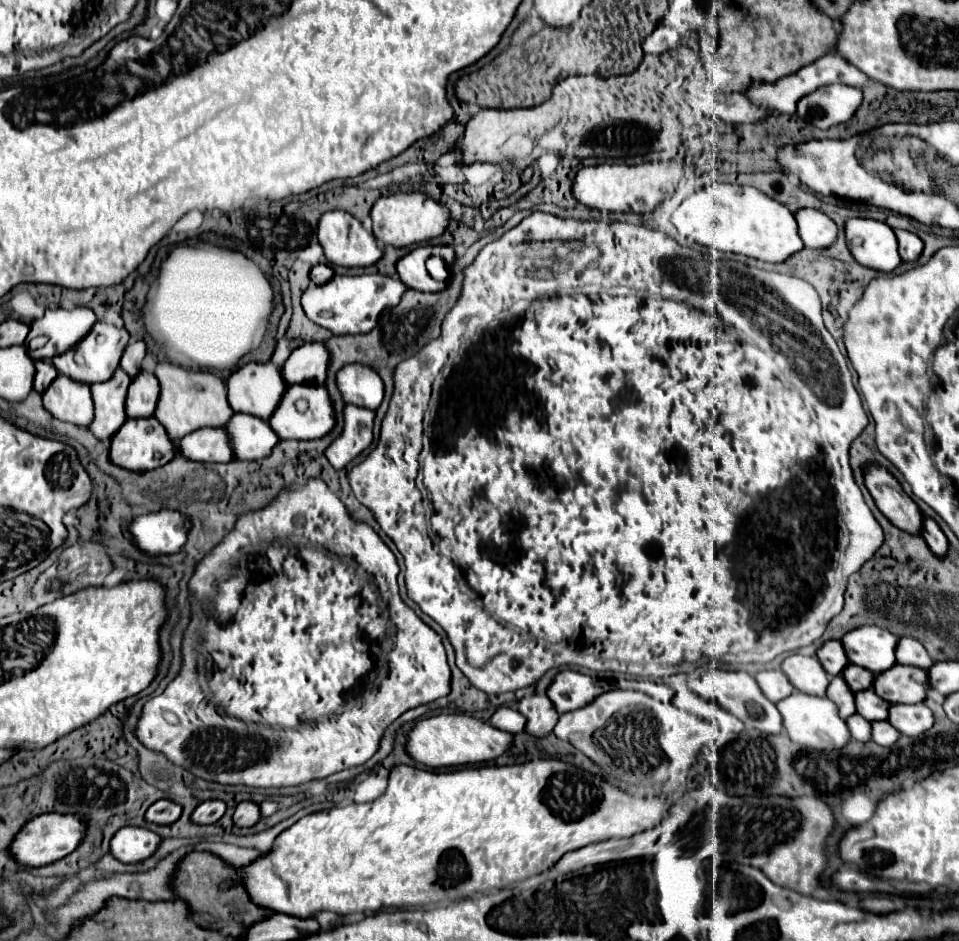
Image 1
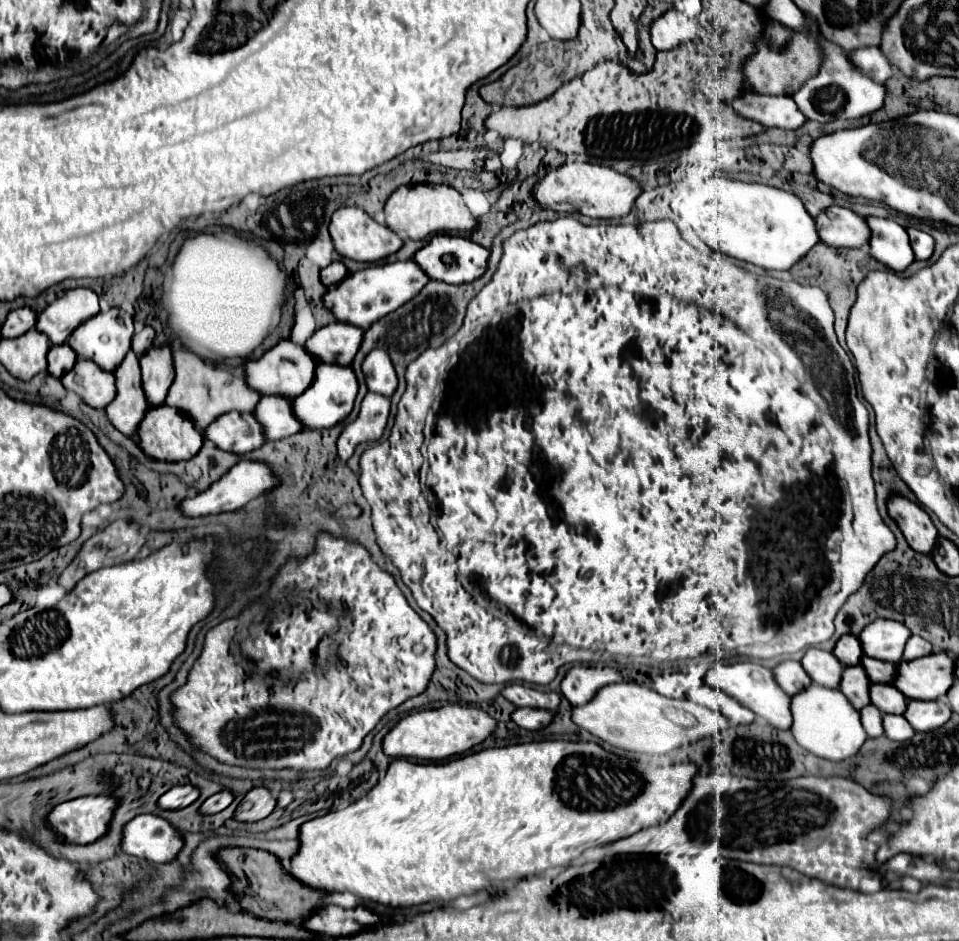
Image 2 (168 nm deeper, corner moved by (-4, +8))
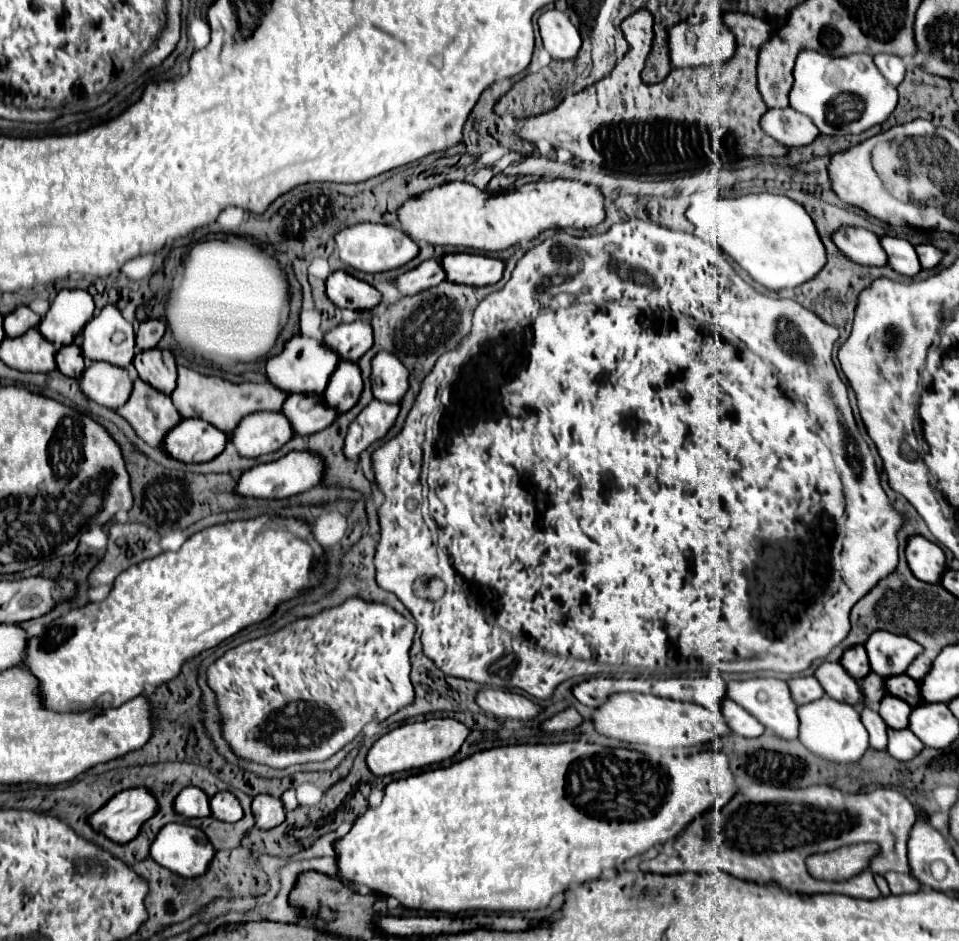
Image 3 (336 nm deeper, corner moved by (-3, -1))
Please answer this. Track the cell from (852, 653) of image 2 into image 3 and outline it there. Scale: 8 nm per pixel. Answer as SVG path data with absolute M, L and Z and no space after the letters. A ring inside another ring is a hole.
M851 646L851 648L847 648L843 658L839 660L839 664L855 680L861 680L863 676L869 674L869 660L867 660L867 652L865 652L863 646Z

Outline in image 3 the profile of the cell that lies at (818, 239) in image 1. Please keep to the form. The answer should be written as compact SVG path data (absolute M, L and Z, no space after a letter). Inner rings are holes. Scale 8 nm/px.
M841 226L833 234L835 246L853 262L861 266L885 266L887 256L879 244L879 236L865 228Z

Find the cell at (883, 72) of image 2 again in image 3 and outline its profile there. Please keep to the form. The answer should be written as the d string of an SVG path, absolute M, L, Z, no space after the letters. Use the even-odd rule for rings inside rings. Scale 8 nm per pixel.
M879 54L873 58L875 66L879 68L879 72L883 74L883 78L891 84L891 86L899 86L903 76L905 76L905 64L899 56L891 56L891 54Z

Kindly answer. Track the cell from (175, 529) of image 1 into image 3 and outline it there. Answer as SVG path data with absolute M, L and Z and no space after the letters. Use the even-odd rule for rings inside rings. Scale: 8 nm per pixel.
M289 452L287 456L267 462L267 464L259 464L251 470L245 470L239 478L237 478L237 486L235 486L235 494L243 496L243 498L289 498L295 496L299 492L305 492L313 486L319 484L319 474L323 474L323 464L319 460L319 456L311 456L307 452Z

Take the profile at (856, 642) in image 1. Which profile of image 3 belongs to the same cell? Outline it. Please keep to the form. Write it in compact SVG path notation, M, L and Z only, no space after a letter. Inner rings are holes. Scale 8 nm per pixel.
M875 630L865 642L865 650L869 656L871 670L879 676L897 676L907 670L907 664L923 652L921 644L907 636L897 636L887 630Z

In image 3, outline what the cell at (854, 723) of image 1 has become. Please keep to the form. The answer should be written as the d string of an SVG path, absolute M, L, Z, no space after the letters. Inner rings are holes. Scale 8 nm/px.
M869 706L861 710L861 720L869 732L869 746L875 750L885 750L887 746L887 724L883 718Z

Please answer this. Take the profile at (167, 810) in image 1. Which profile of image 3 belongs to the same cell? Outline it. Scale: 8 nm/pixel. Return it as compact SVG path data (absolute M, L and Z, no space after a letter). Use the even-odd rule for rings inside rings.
M189 786L189 788L183 788L177 798L175 798L175 804L173 804L175 812L185 816L185 818L203 818L203 816L211 816L211 808L209 808L209 796L195 788L195 786Z

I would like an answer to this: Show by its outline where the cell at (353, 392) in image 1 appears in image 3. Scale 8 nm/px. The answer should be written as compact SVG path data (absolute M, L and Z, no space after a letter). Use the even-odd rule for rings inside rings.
M379 352L371 360L371 388L373 396L379 402L399 404L403 394L409 388L407 382L407 368L397 360L397 356L391 356L387 352Z

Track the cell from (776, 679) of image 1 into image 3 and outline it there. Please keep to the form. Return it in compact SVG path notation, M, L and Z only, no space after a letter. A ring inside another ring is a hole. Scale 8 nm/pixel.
M813 676L791 678L791 680L787 680L787 684L789 684L791 696L795 698L795 704L797 706L807 704L807 702L813 702L813 700L819 700L825 694L823 688L821 688L821 684Z

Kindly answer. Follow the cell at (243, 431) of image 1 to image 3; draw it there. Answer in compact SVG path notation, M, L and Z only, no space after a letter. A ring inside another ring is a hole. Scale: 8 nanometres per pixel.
M289 394L283 402L281 414L289 420L295 436L309 436L325 430L335 420L335 410L325 408L321 396Z

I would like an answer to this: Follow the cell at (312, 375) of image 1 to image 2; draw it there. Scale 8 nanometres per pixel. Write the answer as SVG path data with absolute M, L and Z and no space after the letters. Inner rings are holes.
M334 321L322 329L316 329L306 341L306 349L316 355L318 361L350 365L360 349L362 335L364 331L360 331L360 327Z

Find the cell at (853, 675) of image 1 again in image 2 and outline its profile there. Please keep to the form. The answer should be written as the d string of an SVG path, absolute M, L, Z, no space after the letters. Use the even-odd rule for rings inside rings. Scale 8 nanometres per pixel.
M862 657L862 667L866 669L872 683L892 683L896 677L896 665L886 663L886 661Z

